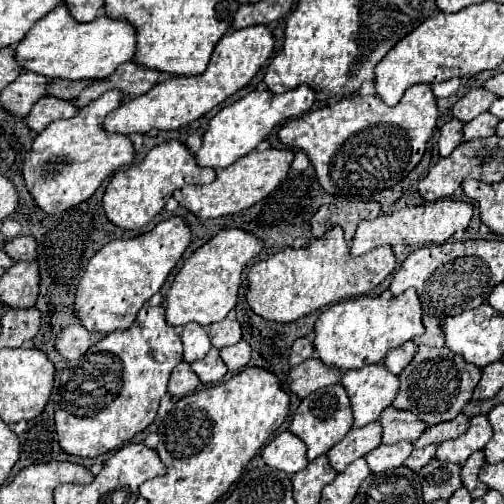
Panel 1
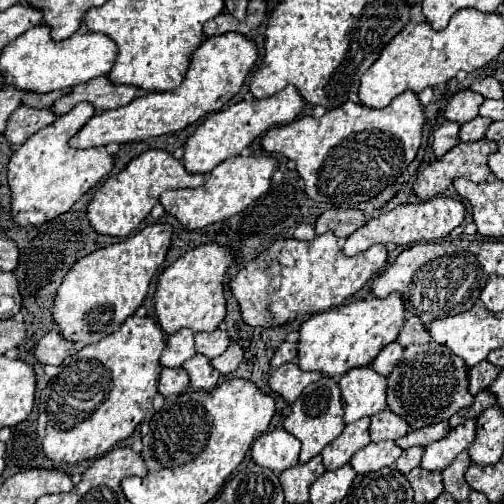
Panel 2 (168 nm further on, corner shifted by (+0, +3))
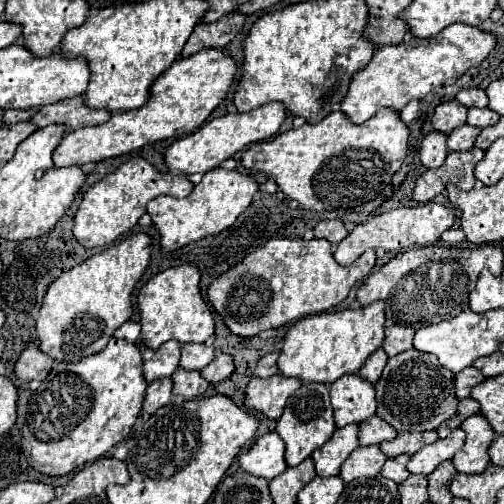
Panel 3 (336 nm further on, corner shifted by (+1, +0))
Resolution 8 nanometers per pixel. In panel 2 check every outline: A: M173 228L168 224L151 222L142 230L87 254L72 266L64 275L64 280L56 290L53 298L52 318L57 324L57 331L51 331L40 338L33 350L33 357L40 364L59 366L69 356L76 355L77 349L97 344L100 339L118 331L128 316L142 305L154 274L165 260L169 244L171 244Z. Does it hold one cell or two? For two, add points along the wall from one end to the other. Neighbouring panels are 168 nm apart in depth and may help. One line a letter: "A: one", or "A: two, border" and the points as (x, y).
A: two, border (58, 330), (58, 333), (65, 340), (71, 341), (80, 347)

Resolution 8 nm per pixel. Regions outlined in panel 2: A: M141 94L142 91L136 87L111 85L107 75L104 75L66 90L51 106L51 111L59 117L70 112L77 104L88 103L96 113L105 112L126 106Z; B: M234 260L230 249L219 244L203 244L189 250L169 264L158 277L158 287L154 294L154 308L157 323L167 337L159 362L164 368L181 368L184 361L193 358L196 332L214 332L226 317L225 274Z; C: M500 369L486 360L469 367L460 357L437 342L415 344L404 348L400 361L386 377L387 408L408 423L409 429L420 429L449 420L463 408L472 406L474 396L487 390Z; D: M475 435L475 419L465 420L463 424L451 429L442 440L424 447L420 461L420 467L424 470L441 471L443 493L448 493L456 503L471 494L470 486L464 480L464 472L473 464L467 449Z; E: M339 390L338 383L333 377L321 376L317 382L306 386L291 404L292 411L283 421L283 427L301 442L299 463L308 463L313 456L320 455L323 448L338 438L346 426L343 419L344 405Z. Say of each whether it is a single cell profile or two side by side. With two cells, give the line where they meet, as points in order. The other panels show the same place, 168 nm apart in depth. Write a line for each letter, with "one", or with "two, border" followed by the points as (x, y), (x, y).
A: one
B: two, border (194, 333), (189, 328), (181, 328), (167, 337)
C: two, border (469, 367), (467, 370), (467, 389), (473, 396)
D: two, border (466, 451), (460, 452), (440, 470)
E: one

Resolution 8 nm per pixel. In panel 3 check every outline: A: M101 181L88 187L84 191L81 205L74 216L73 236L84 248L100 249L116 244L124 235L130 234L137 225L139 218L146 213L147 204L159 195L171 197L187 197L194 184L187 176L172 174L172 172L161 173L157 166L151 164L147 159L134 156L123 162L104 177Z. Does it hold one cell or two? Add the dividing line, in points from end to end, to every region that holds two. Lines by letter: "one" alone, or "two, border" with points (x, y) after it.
A: one

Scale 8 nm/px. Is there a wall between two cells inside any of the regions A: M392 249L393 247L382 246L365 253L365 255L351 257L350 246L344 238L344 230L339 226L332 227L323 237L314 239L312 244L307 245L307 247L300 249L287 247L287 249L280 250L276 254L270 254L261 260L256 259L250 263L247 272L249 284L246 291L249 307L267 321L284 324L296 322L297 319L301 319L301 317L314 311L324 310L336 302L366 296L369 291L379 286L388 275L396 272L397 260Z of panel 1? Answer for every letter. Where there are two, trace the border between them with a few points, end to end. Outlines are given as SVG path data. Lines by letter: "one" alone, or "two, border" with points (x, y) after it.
A: one

